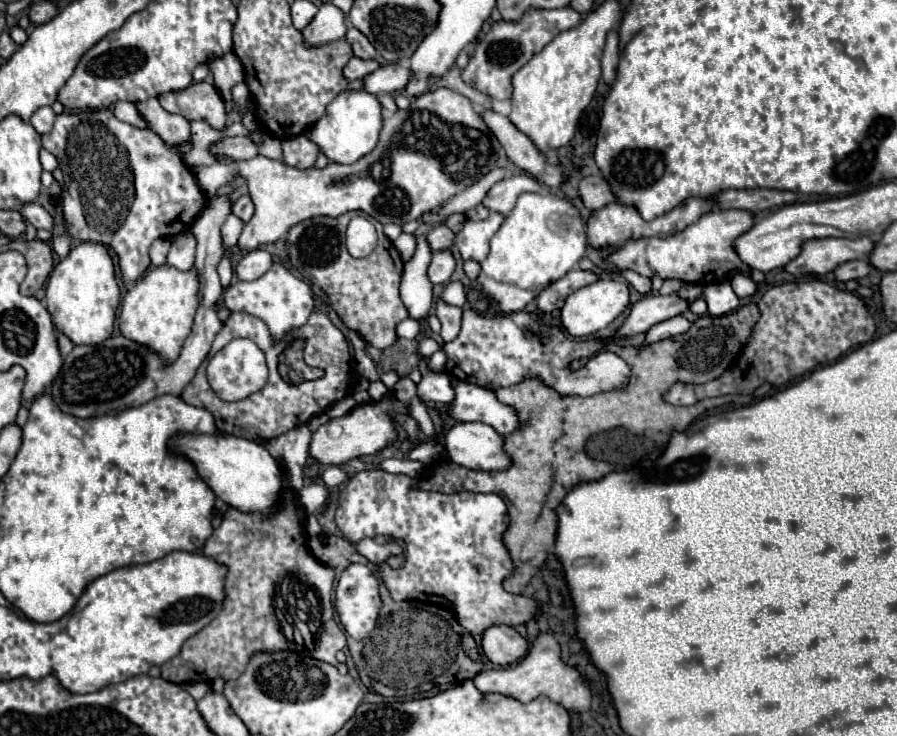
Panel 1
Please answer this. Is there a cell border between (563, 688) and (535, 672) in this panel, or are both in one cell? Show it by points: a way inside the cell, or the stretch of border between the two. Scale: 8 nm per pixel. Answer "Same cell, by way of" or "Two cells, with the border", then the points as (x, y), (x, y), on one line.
Same cell, by way of (552, 676)

